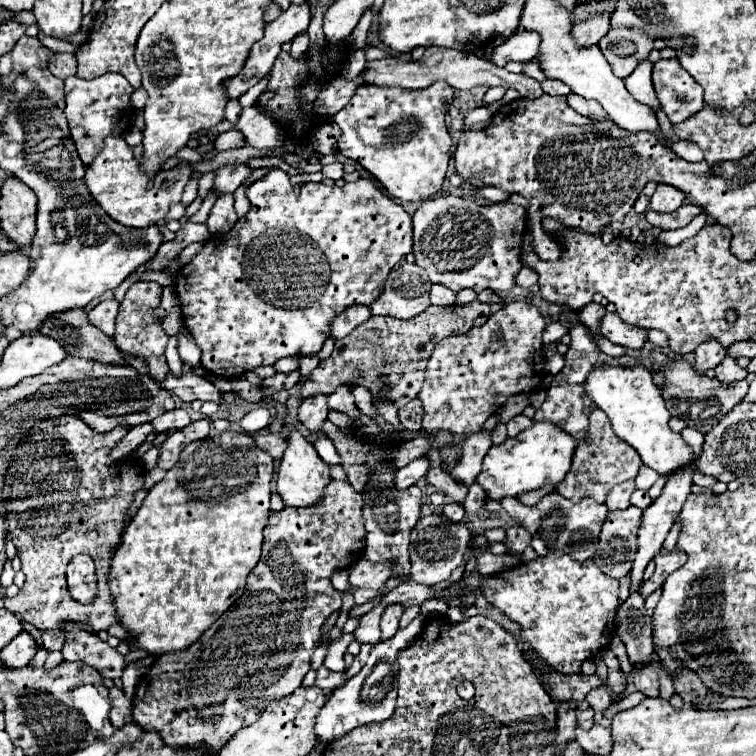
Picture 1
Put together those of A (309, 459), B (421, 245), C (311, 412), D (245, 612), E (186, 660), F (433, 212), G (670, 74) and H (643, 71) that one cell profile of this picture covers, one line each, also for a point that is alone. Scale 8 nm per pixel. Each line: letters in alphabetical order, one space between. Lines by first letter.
A
B F
C
D E
G
H

